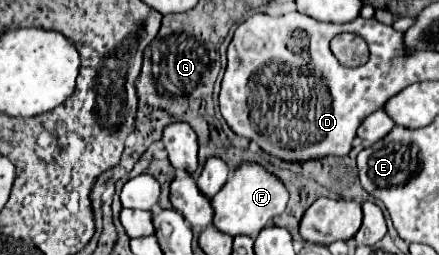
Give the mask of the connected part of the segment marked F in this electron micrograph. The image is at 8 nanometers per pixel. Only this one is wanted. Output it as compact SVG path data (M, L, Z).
M242 163L234 173L232 179L212 197L214 203L214 219L212 225L230 235L258 235L276 215L280 215L288 203L288 191L280 179L270 175L256 163Z

